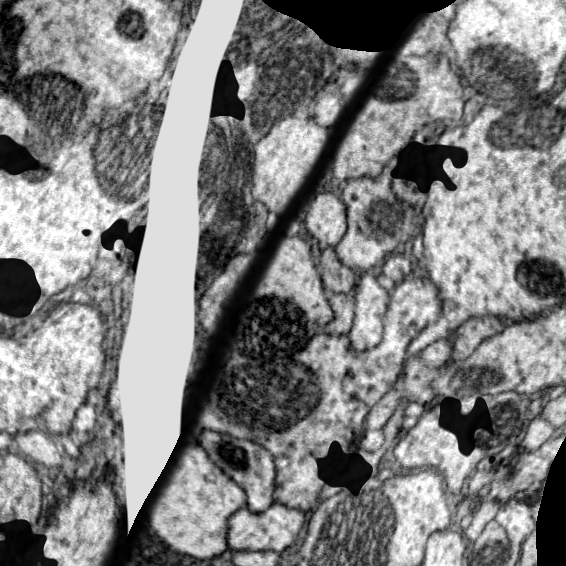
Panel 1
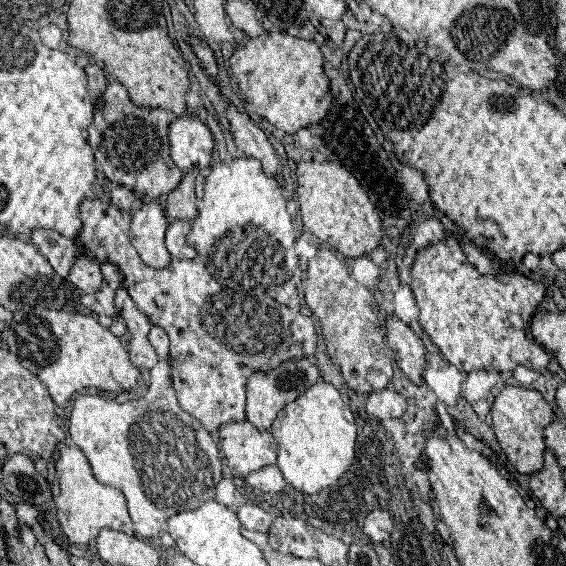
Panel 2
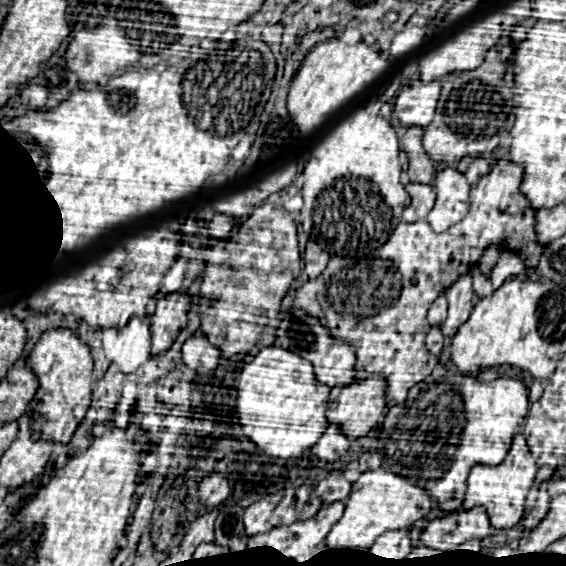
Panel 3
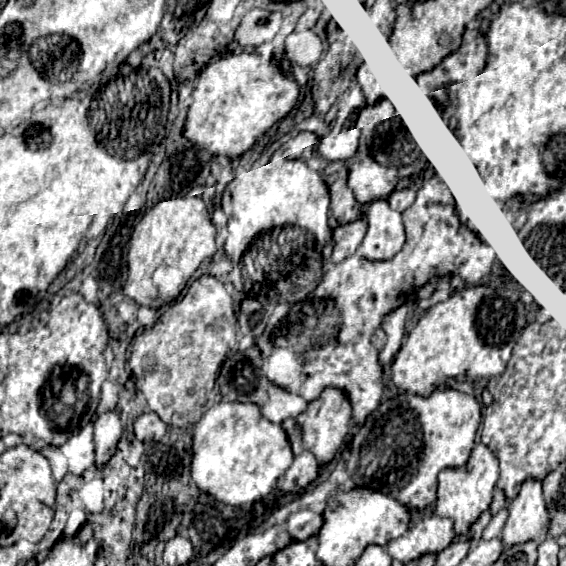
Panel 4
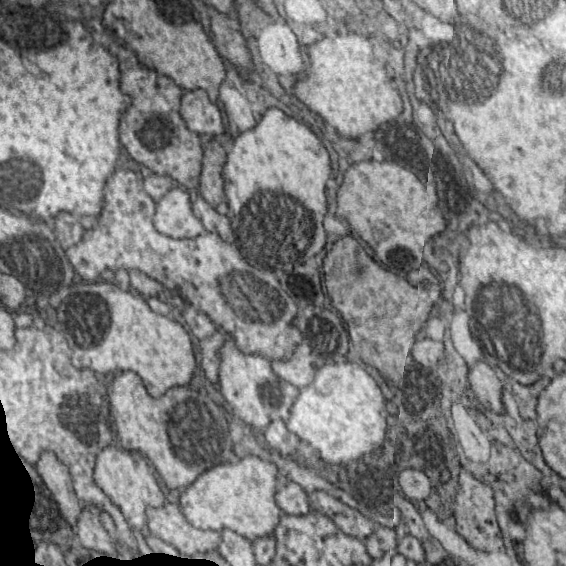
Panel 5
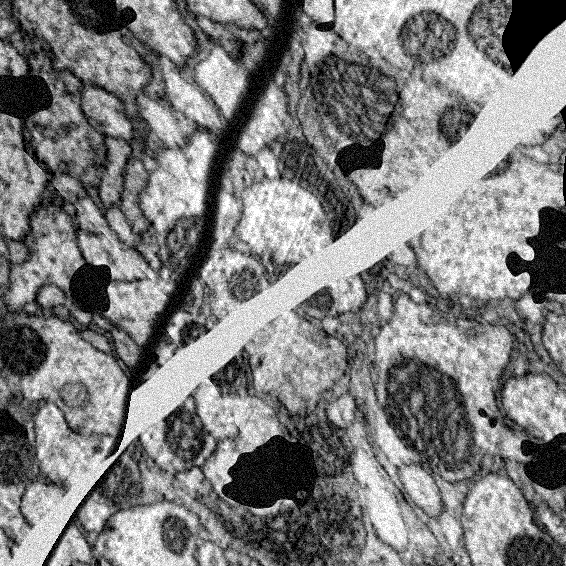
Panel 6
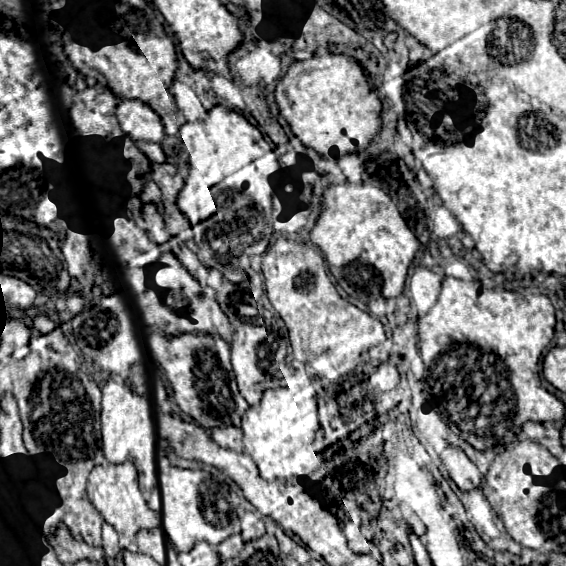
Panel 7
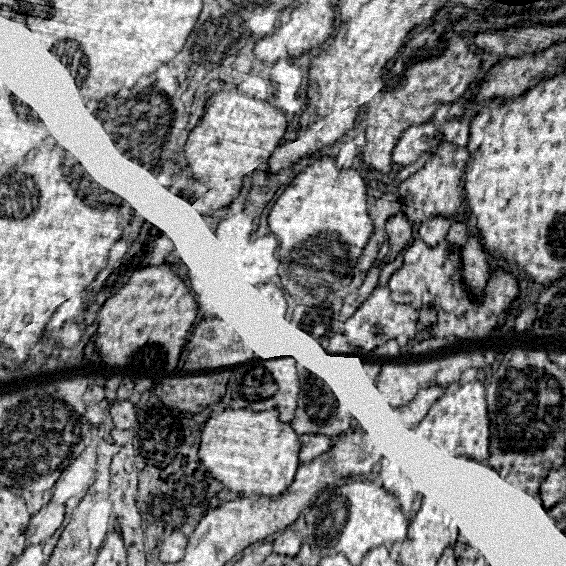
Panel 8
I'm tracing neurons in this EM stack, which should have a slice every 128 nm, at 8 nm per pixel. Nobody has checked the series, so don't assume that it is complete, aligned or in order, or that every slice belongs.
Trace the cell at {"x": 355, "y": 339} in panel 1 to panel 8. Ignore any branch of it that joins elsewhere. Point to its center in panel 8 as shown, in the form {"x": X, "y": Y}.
{"x": 435, "y": 277}

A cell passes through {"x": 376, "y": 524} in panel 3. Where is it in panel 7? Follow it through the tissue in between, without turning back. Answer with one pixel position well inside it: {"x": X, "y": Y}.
{"x": 191, "y": 505}

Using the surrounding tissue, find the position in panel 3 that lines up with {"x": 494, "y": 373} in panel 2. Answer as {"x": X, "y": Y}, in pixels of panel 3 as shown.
{"x": 93, "y": 314}

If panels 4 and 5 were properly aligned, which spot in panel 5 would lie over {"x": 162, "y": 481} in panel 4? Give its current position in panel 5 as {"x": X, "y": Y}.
{"x": 419, "y": 417}

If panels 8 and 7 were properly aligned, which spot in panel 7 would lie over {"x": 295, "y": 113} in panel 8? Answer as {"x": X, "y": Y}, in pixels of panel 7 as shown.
{"x": 274, "y": 74}

